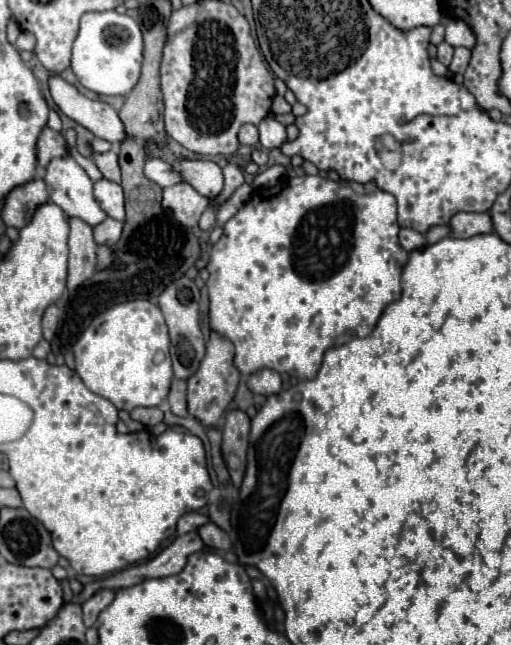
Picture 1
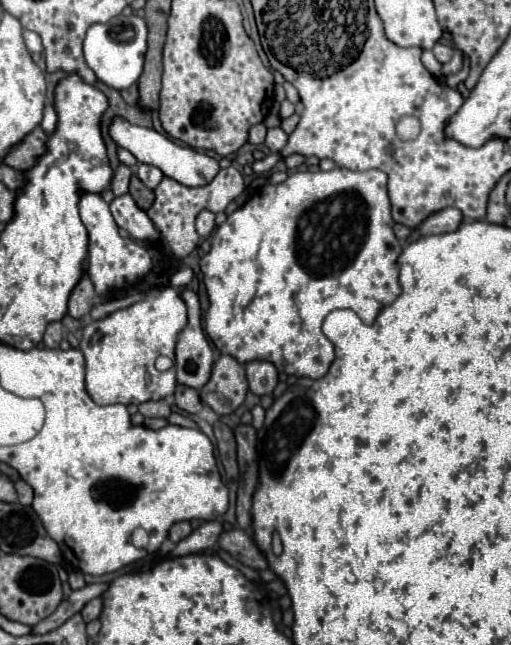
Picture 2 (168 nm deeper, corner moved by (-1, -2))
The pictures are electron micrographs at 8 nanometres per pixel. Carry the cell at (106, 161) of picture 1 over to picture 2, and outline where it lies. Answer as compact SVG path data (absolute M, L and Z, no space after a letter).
M120 164L118 170L114 172L114 180L112 180L112 192L114 192L114 196L122 196L122 194L128 192L130 176L132 176L132 168Z

